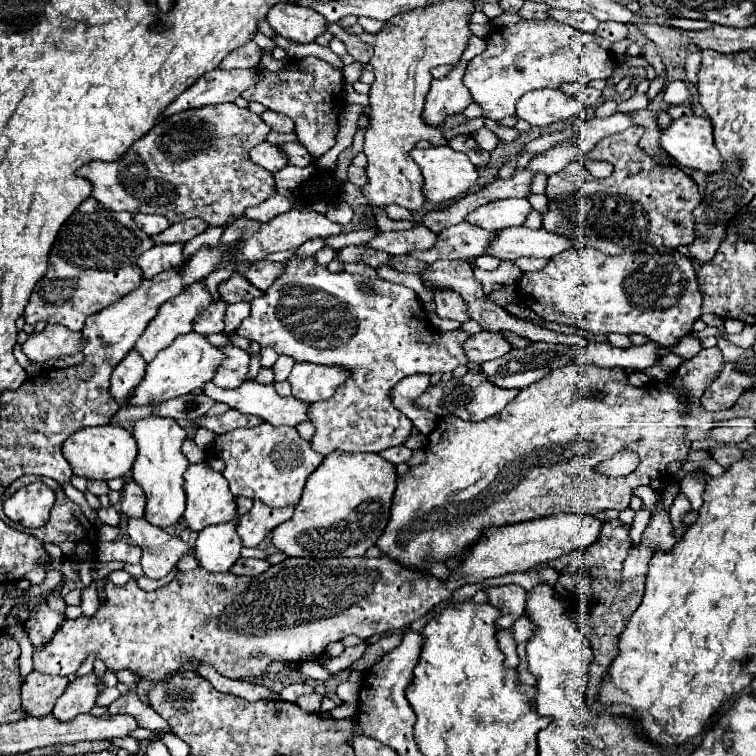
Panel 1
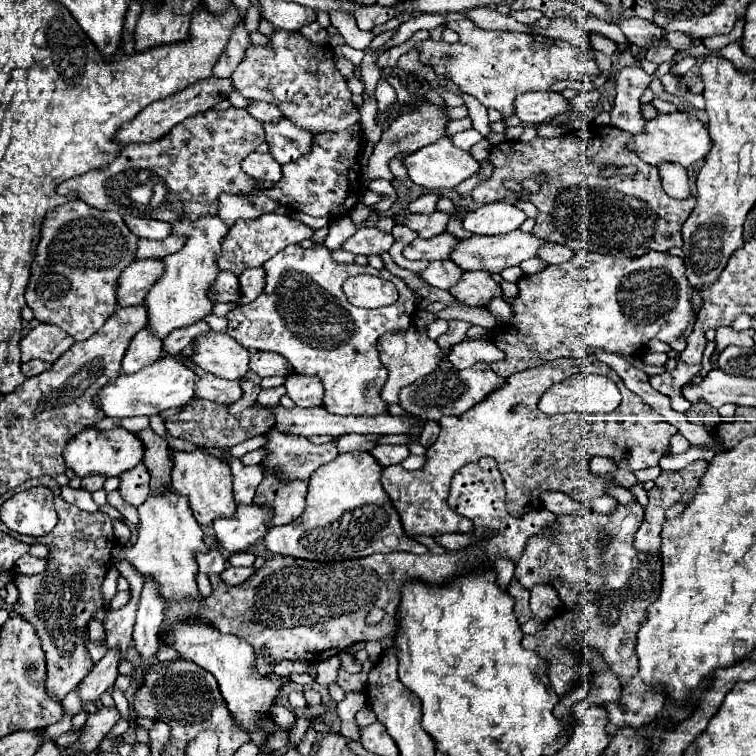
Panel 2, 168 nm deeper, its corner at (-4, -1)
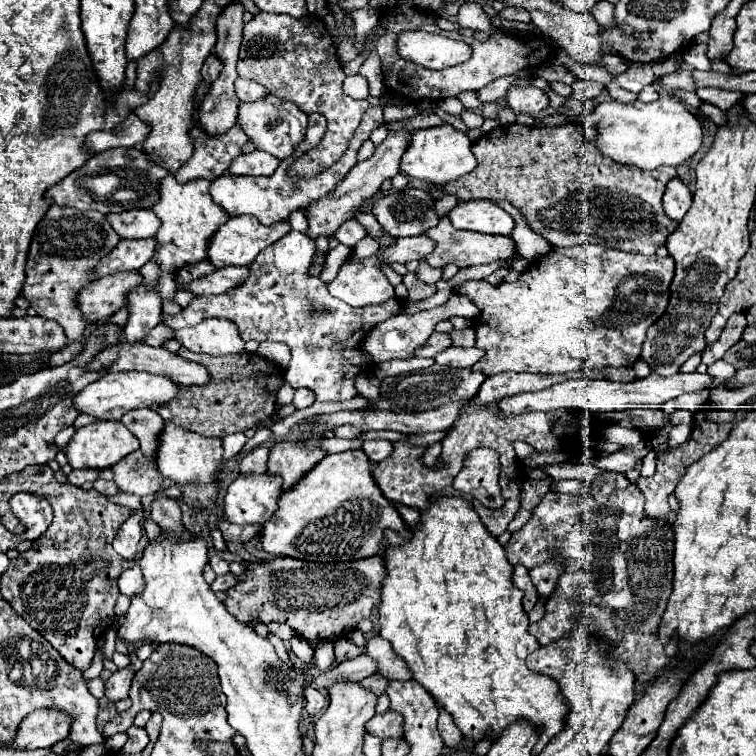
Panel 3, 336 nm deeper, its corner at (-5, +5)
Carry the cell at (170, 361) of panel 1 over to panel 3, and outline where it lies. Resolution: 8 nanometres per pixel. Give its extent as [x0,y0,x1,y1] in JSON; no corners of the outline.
[73,372,181,420]

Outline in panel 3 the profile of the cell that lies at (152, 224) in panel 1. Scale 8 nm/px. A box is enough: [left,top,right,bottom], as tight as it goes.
[107,208,161,238]

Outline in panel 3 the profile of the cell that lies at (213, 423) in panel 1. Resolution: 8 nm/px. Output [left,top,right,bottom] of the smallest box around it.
[159,348,283,438]

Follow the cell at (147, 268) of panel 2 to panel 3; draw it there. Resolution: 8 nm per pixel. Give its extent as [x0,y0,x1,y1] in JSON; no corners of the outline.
[79,270,141,322]

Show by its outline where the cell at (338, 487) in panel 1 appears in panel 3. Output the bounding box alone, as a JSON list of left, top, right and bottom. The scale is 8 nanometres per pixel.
[261,450,411,562]

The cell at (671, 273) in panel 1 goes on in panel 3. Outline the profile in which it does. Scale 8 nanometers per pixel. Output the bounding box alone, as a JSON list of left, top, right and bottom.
[455,244,675,376]

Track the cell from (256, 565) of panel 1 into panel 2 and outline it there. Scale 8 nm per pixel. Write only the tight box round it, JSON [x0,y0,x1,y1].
[220,568,254,586]

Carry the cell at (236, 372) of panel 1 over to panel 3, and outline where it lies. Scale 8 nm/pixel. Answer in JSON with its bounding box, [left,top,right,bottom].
[175,318,245,356]

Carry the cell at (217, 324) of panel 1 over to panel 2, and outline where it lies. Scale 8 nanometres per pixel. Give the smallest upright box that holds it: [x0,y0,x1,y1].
[162,320,210,354]

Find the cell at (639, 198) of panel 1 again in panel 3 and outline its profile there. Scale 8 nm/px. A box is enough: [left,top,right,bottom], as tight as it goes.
[431,122,679,254]

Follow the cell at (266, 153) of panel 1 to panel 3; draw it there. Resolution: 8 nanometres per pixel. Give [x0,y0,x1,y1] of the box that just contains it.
[229,150,279,176]

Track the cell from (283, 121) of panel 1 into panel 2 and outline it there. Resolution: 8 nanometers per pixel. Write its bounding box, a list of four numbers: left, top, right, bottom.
[246,100,282,122]

